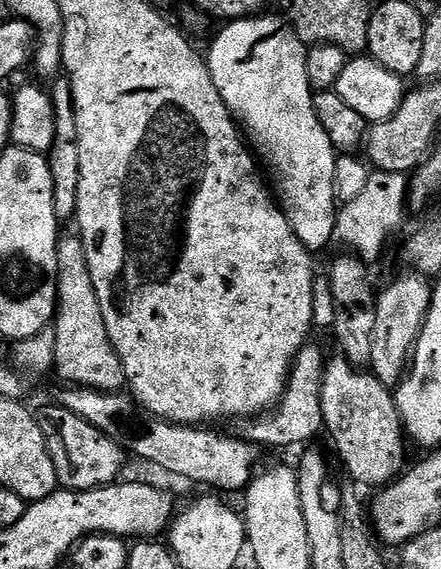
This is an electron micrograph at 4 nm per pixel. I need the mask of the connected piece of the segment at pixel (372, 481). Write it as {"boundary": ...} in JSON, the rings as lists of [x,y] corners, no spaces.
{"boundary":[[[344,357],[328,358],[321,385],[321,407],[326,434],[331,434],[344,469],[357,482],[382,489],[404,470],[408,440],[403,419],[392,388],[385,386],[374,373],[360,369]]]}

